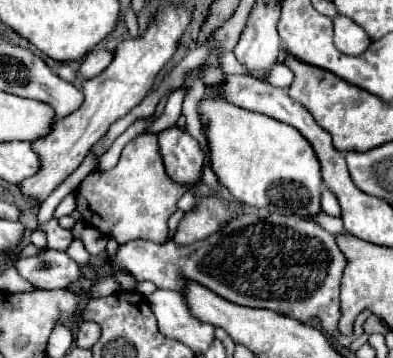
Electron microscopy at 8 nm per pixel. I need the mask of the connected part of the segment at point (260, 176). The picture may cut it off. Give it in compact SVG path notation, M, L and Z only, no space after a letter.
M226 100L200 102L200 114L204 124L208 124L204 130L210 144L212 170L218 182L226 186L238 202L276 214L296 214L300 218L314 218L322 212L320 160L312 144L308 144L296 128L270 116L242 110Z

